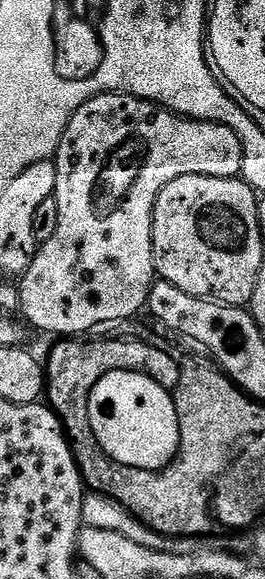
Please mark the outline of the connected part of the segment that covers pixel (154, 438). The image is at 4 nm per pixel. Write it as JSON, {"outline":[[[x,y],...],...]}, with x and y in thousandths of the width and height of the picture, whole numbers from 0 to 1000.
{"outline":[[[419,641],[381,651],[336,686],[336,727],[381,777],[457,803],[592,815],[672,782],[672,724],[649,677],[528,641]]]}

